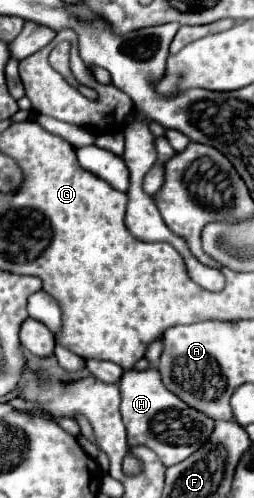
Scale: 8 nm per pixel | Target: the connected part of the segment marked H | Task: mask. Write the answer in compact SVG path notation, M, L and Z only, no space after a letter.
M157 368L149 370L127 370L123 372L119 380L121 390L121 416L123 424L127 426L127 444L129 446L149 446L157 452L161 462L165 466L179 464L181 460L189 458L205 440L211 436L215 420L205 416L203 412L197 412L195 408L189 408L181 398L173 396L163 384L161 374Z

